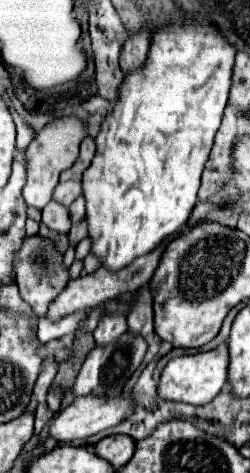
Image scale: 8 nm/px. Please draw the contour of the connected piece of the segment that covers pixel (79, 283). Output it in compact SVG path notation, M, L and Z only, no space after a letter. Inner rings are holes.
M165 240L165 244L159 244L159 246L157 246L155 250L151 250L149 254L139 256L137 260L133 260L133 264L129 264L129 266L117 270L117 272L111 272L111 270L107 270L107 268L97 268L93 274L85 274L85 276L79 276L79 278L75 278L75 280L71 280L71 282L67 284L67 288L65 288L65 290L55 298L55 302L49 306L47 318L49 318L49 320L59 320L59 318L63 318L63 316L67 316L67 314L73 314L73 312L77 312L77 310L85 310L85 308L91 310L91 308L97 308L97 306L105 304L107 300L117 298L121 292L135 292L135 290L139 290L141 286L149 284L149 280L151 280L151 276L153 276L153 272L155 272L155 268L157 268L157 264L159 264L159 260L161 260L161 254L165 252L165 246L167 246L167 240Z

